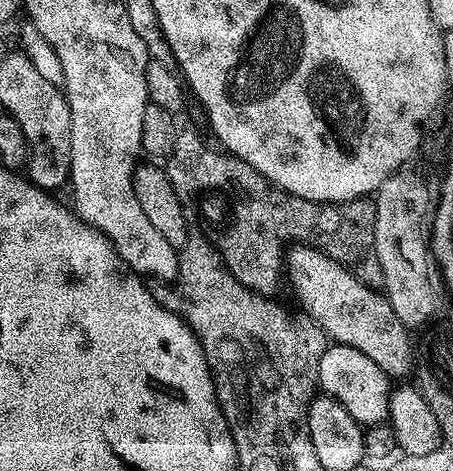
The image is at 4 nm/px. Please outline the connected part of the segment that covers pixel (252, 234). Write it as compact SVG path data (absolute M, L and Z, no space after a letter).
M185 129L178 133L176 143L172 152L168 155L165 162L165 171L168 179L171 180L172 188L175 190L175 196L179 198L180 206L184 210L185 218L193 223L196 227L200 226L200 233L218 250L218 254L221 261L225 265L225 269L229 271L229 274L235 276L237 280L248 290L252 290L256 294L263 294L271 296L275 294L275 290L279 286L280 278L283 278L283 255L286 246L294 244L300 244L302 246L311 246L314 250L321 250L327 257L333 258L341 266L345 266L350 270L353 275L356 276L364 286L372 286L374 288L380 287L383 283L383 268L379 264L379 256L375 252L375 216L377 215L377 204L372 197L366 196L364 198L356 198L350 202L312 202L311 200L303 200L299 196L289 194L285 190L281 190L278 186L272 185L265 177L255 172L255 168L251 168L251 164L247 164L245 161L239 160L232 154L219 149L218 147L211 147L193 130Z

